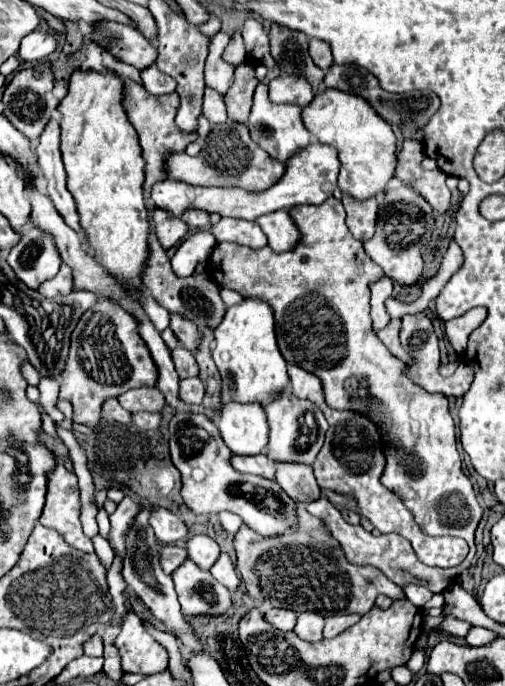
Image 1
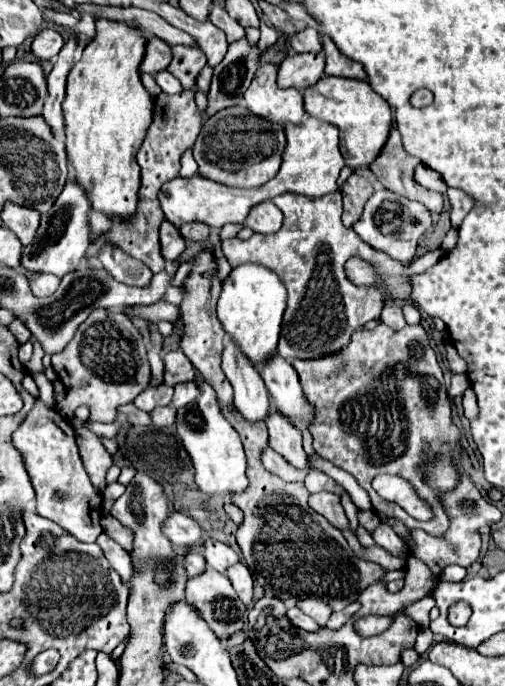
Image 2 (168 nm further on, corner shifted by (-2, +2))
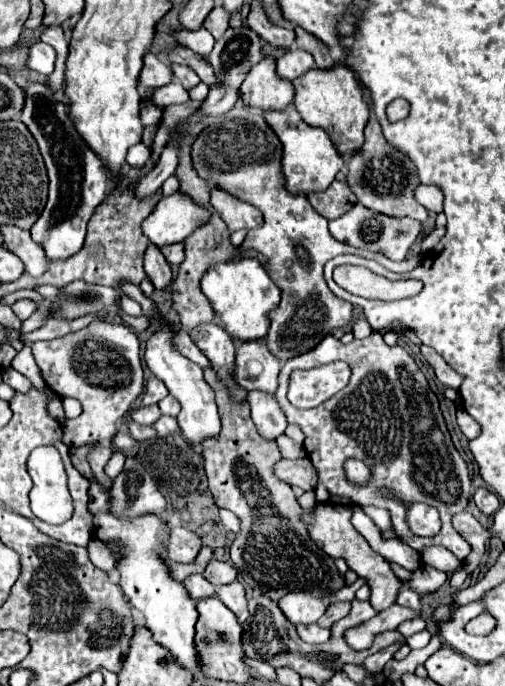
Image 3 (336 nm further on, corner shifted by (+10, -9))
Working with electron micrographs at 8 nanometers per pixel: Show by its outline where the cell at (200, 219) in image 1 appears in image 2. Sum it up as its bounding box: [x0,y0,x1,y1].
[180,223,210,241]

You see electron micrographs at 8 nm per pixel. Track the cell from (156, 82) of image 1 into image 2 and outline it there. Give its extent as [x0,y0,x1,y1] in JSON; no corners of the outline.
[154,71,184,95]

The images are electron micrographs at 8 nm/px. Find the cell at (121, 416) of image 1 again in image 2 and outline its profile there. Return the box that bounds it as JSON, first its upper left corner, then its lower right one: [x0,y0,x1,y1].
[118,403,152,427]

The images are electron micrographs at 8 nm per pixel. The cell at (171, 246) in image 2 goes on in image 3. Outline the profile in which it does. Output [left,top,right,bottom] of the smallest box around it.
[144,244,172,288]

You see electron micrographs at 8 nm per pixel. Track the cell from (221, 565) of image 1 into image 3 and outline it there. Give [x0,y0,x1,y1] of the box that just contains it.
[218,580,248,624]

